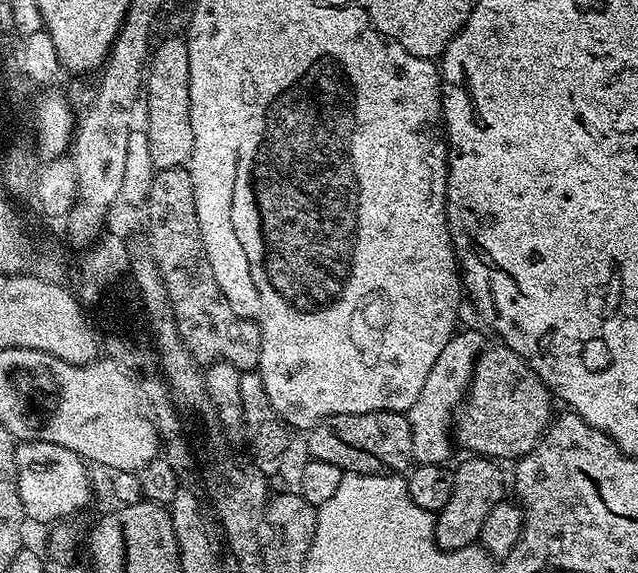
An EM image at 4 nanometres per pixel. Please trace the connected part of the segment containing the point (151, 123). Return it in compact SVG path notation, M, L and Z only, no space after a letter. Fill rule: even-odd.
M168 35L153 46L146 68L146 103L150 161L156 171L187 164L194 149L194 128L190 125L190 53L187 38Z

